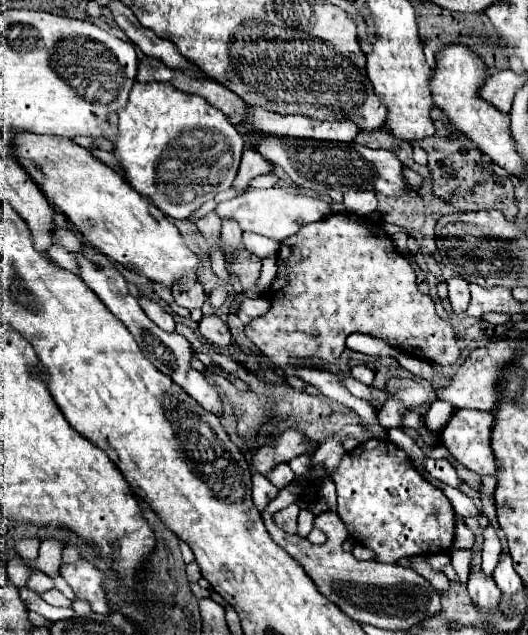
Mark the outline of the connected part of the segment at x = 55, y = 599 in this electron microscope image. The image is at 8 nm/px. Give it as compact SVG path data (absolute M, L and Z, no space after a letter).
M51 589L51 591L45 591L43 595L43 601L49 603L49 605L55 605L55 607L71 607L71 601L59 591L59 589Z

